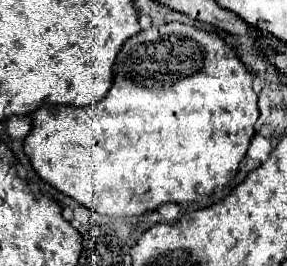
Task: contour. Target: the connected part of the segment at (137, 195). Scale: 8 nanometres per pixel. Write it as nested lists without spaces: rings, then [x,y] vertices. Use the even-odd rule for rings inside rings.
[[[166,23],[162,27],[152,27],[148,31],[140,31],[138,35],[130,37],[116,59],[116,75],[114,85],[108,91],[106,99],[88,105],[88,107],[66,107],[66,105],[44,105],[32,113],[32,129],[24,139],[24,153],[30,157],[32,167],[36,173],[62,191],[64,195],[80,201],[90,211],[110,217],[138,217],[146,211],[154,211],[162,203],[190,203],[200,195],[210,193],[218,185],[226,185],[228,177],[236,175],[240,161],[246,155],[250,139],[254,135],[254,123],[258,119],[258,95],[252,89],[254,75],[244,67],[236,51],[226,45],[226,41],[212,31],[204,31],[184,23]]]

